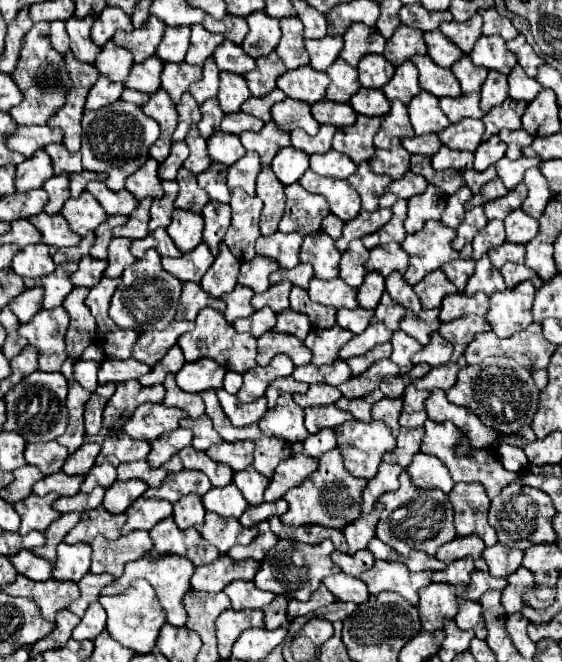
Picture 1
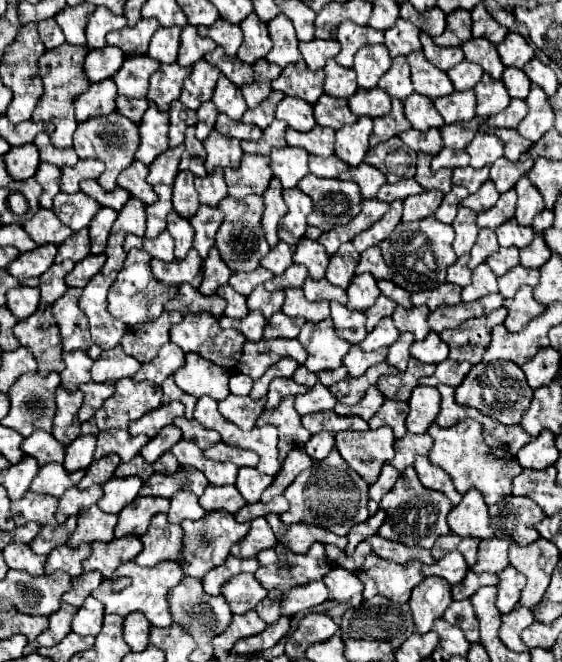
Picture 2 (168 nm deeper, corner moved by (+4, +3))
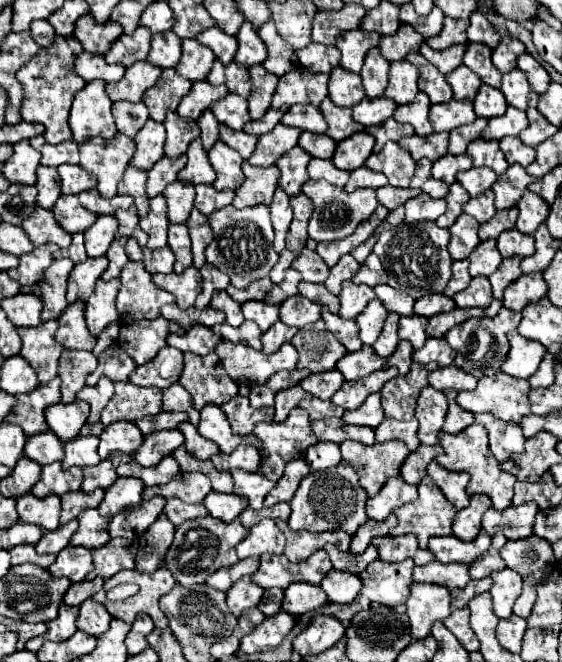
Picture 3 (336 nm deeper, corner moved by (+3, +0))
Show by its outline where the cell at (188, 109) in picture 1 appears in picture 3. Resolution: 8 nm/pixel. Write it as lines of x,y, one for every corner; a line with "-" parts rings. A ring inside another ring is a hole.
168,113
164,127
166,127
164,153
166,157
172,157
172,159
178,159
180,155
184,155
188,145
200,137
198,123
192,119
180,117
178,113

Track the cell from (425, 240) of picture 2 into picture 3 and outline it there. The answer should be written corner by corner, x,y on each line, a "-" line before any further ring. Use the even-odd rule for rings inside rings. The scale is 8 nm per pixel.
432,221
400,223
398,227
388,229
378,237
374,251
388,273
390,287
402,289
410,297
420,299
424,295
444,293
444,287
452,277
452,257
446,249
448,241
450,241
450,231
438,227

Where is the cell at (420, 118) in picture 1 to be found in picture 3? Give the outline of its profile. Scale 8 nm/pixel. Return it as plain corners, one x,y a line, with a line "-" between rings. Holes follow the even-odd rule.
418,93
414,101
406,105
398,105
394,111
394,119
400,123
410,123
420,137
428,137
432,133
432,125
428,121
428,109
430,109
430,99
426,93

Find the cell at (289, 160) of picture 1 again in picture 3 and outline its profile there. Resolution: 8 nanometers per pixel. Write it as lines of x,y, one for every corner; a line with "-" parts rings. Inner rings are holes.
294,147
276,161
276,167
282,173
278,185
286,191
288,197
294,197
294,195
302,193
302,185
308,181
306,167
308,167
310,159
312,159
310,153
306,153
300,147

